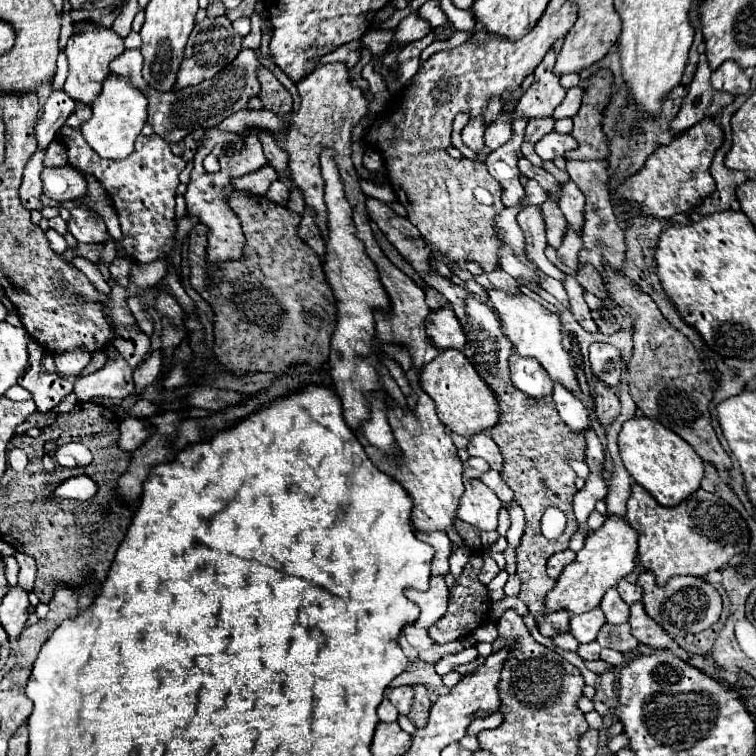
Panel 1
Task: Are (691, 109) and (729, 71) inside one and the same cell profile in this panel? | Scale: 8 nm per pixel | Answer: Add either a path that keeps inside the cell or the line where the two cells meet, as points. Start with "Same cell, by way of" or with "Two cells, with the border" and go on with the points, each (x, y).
Two cells, with the border (713, 71), (710, 78), (711, 85), (716, 90), (726, 91), (727, 93), (733, 94), (735, 97)

